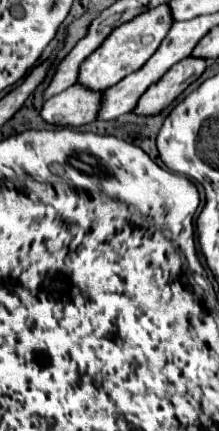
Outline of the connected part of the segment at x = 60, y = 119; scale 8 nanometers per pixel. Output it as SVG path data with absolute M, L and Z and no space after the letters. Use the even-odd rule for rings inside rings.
M72 85L64 93L48 99L42 105L40 117L58 127L80 127L92 123L100 109L102 93L90 91L82 85Z

